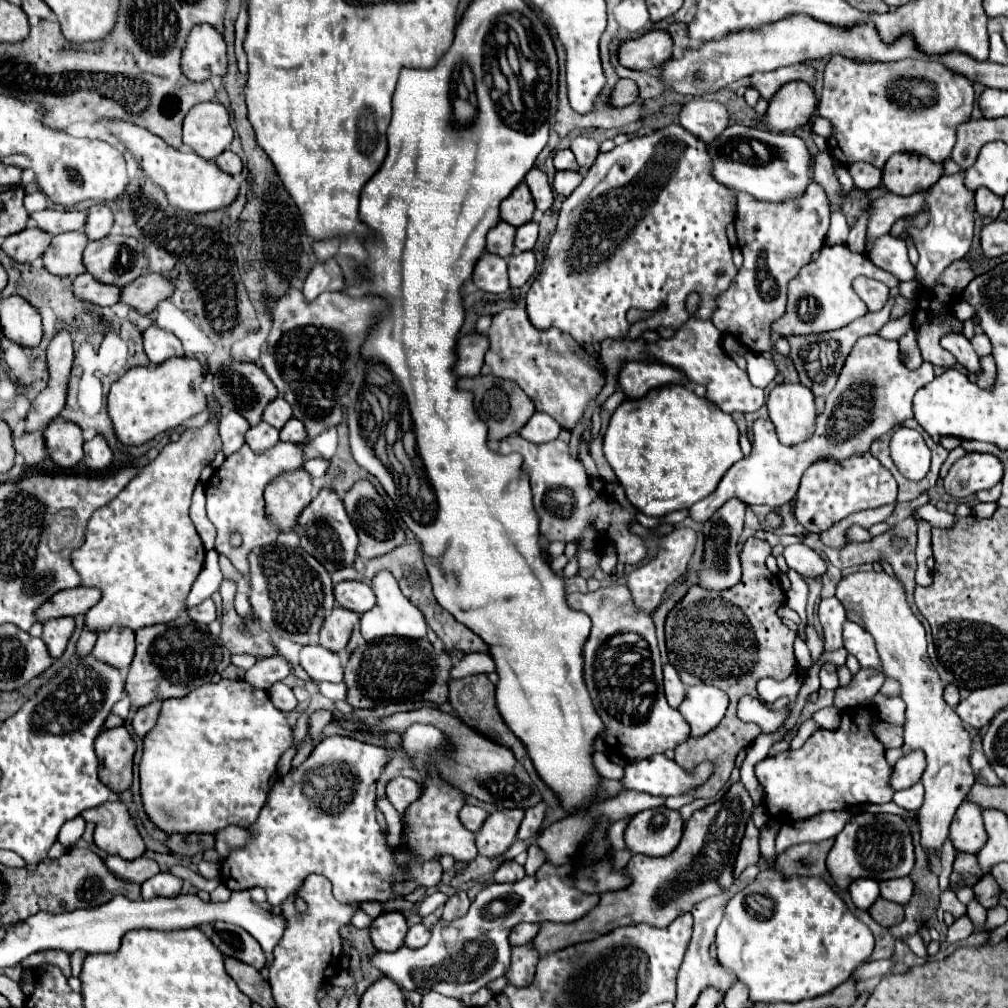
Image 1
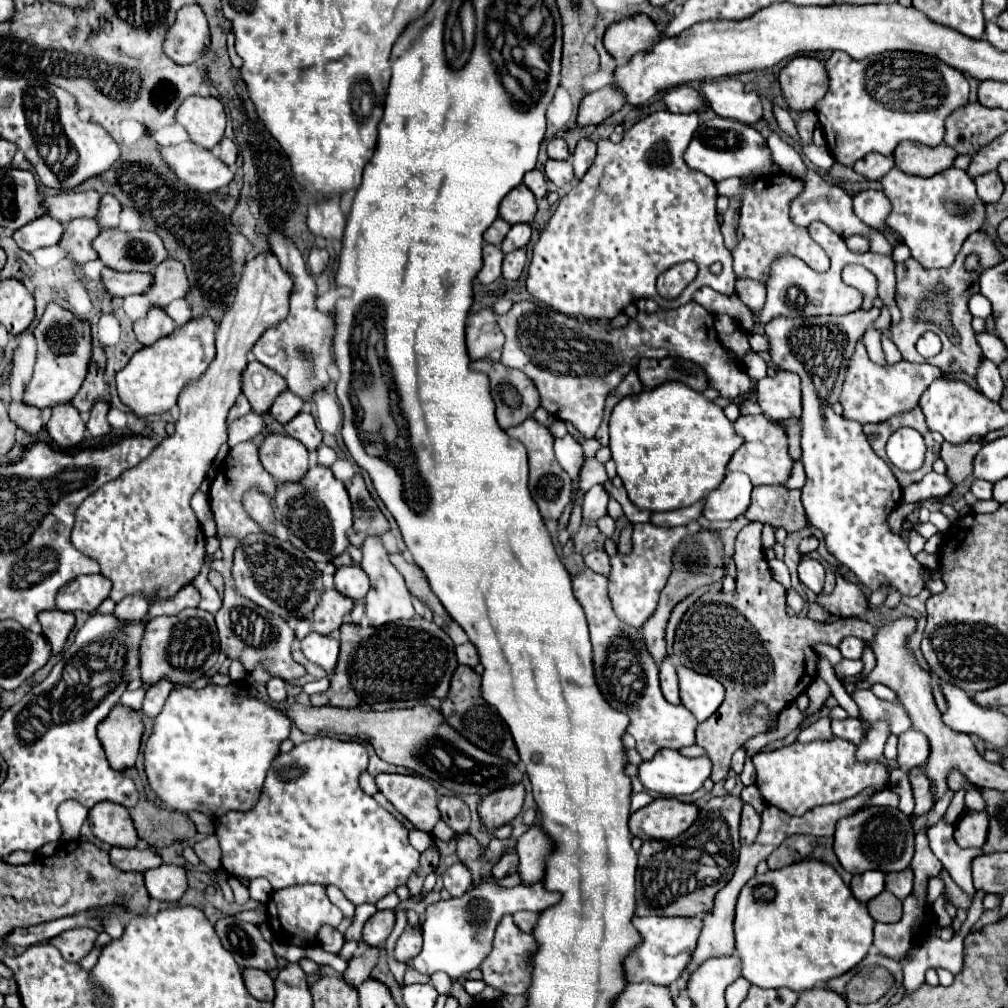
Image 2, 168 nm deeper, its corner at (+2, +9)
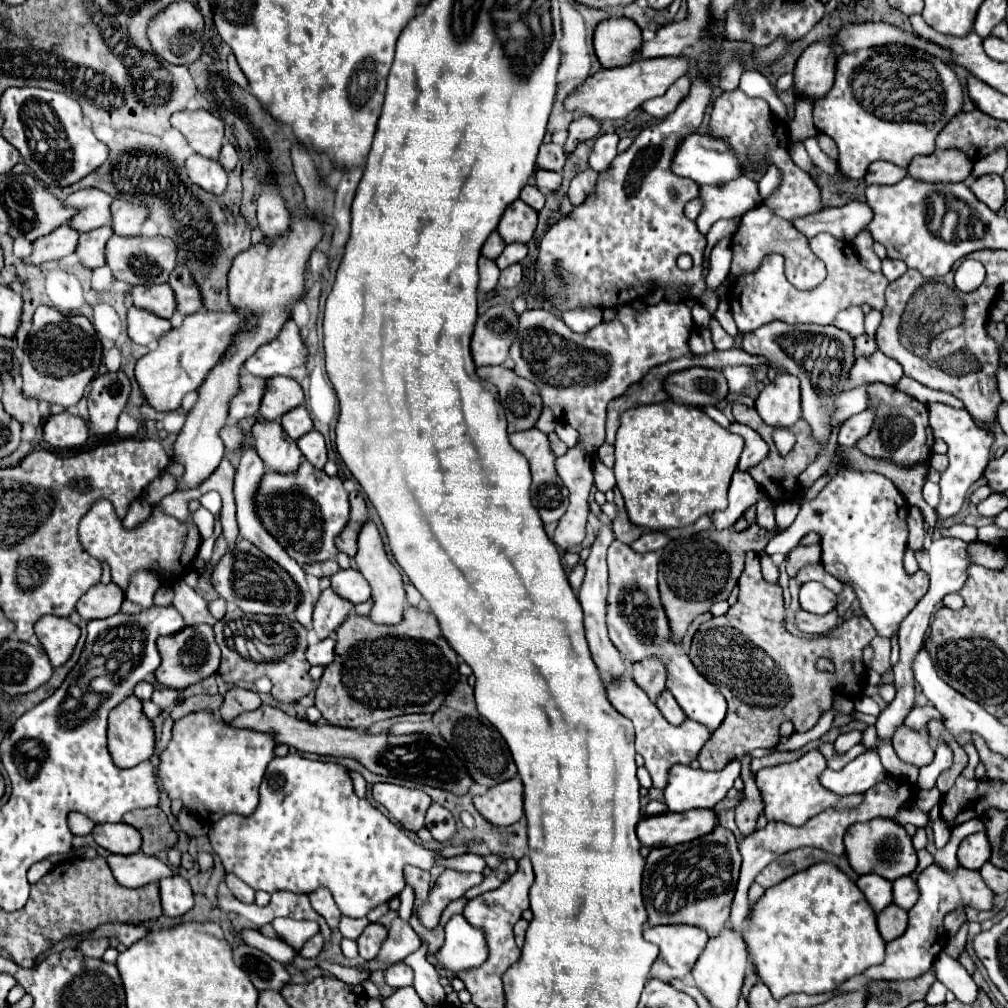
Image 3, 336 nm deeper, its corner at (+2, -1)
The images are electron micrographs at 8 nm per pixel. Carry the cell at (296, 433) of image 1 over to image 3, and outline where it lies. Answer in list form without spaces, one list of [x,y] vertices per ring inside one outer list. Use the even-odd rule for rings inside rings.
[[[312,430],[306,436],[298,438],[296,444],[312,466],[316,466],[320,470],[324,468],[324,464],[326,464],[326,442],[324,442],[324,436],[318,430]]]

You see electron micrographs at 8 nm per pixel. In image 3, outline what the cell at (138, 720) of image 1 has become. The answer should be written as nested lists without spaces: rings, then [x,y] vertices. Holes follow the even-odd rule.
[[[162,688],[162,690],[154,690],[152,694],[152,702],[158,704],[160,708],[170,708],[176,700],[178,700],[178,690],[172,690],[172,688]]]

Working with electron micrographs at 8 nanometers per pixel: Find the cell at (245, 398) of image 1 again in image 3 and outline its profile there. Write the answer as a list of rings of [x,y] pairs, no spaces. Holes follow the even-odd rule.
[[[274,376],[268,382],[264,400],[260,404],[260,416],[264,420],[280,420],[284,412],[304,404],[302,386],[286,376]]]

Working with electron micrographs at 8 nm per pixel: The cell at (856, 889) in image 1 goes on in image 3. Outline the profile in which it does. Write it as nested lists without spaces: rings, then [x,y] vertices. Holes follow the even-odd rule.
[[[866,874],[860,876],[856,884],[876,912],[892,904],[892,882],[888,882],[886,878],[880,878],[876,874]]]

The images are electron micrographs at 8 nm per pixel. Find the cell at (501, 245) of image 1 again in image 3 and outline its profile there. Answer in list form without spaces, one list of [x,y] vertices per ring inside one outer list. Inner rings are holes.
[[[492,232],[492,234],[488,236],[488,240],[484,242],[484,246],[482,246],[482,256],[490,258],[490,260],[496,260],[498,254],[500,254],[504,248],[506,248],[506,242],[500,238],[498,232]]]

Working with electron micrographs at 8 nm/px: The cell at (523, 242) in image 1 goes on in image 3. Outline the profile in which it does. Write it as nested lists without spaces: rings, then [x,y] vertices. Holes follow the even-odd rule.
[[[516,242],[516,244],[508,244],[508,246],[504,248],[504,252],[498,256],[496,264],[498,264],[500,270],[504,270],[504,268],[510,266],[510,264],[522,262],[522,260],[526,258],[526,252],[528,252],[526,244],[518,244],[518,242]]]

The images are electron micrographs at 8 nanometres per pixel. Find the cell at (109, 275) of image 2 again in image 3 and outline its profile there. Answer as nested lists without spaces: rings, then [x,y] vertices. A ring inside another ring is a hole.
[[[168,284],[160,286],[134,286],[132,288],[134,306],[142,306],[160,318],[172,318],[176,312],[176,296]]]

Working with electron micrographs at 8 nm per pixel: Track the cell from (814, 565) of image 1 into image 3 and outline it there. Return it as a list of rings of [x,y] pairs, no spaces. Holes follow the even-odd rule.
[[[806,582],[800,588],[800,606],[806,612],[822,616],[828,614],[832,608],[836,608],[836,604],[838,604],[836,594],[820,582]]]

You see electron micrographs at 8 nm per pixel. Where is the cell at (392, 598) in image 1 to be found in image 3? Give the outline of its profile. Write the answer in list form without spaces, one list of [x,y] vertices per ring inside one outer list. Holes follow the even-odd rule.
[[[366,520],[360,534],[358,534],[358,554],[354,556],[358,570],[362,572],[362,576],[368,580],[370,588],[372,588],[372,598],[374,598],[374,606],[370,612],[370,620],[376,624],[398,624],[402,620],[402,610],[406,604],[406,594],[404,594],[404,586],[402,586],[402,576],[398,572],[398,568],[388,560],[386,552],[384,552],[384,544],[382,538],[378,534],[378,528],[372,520]]]

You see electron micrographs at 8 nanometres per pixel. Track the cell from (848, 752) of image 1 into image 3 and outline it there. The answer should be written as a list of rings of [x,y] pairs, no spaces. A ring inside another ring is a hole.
[[[812,750],[812,752],[804,754],[802,758],[788,762],[788,764],[780,764],[774,768],[762,768],[756,774],[756,786],[764,800],[764,816],[768,820],[780,820],[780,822],[786,822],[792,826],[802,826],[812,816],[820,814],[822,810],[826,810],[830,806],[840,806],[840,808],[858,806],[862,802],[862,794],[852,794],[852,796],[840,798],[818,782],[818,776],[824,772],[824,768],[826,768],[826,760],[820,754],[820,750]]]

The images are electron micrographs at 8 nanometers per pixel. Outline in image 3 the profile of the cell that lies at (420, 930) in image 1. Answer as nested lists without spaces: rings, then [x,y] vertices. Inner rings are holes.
[[[394,964],[386,970],[384,980],[388,986],[392,988],[404,988],[404,986],[412,986],[414,982],[414,972],[406,966],[406,964]]]

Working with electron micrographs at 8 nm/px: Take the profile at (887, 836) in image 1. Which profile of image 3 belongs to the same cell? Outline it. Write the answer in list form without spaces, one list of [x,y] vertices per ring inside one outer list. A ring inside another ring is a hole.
[[[874,818],[870,822],[862,824],[852,824],[844,836],[846,844],[846,856],[850,866],[854,868],[856,874],[880,874],[882,878],[894,882],[896,878],[910,876],[918,864],[916,850],[912,846],[912,838],[906,834],[904,826],[900,826],[894,820],[888,818]]]

